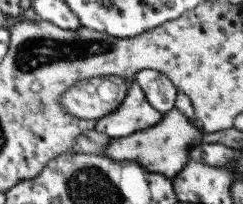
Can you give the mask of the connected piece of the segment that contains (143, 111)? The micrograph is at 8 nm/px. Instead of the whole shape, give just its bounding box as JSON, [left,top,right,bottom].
[95,81,163,138]

